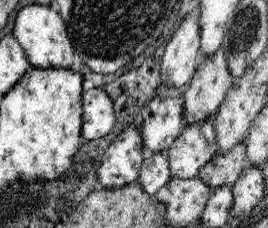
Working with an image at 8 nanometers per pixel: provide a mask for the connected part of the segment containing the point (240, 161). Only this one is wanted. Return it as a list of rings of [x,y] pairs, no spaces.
[[[242,141],[224,155],[216,153],[200,169],[197,177],[210,189],[222,186],[232,187],[246,167],[245,162],[246,152]]]

